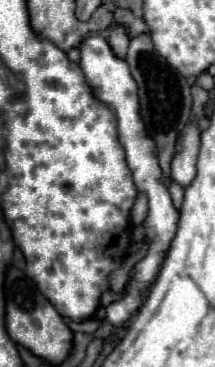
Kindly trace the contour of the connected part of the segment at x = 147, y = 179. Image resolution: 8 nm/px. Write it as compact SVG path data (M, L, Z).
M95 37L87 40L83 40L79 46L80 60L79 66L83 68L83 74L95 94L95 98L99 98L101 102L105 102L107 106L111 106L117 114L117 122L119 122L119 140L125 148L125 154L127 154L127 164L133 172L133 180L135 180L135 186L139 192L145 192L147 198L149 198L149 216L147 220L143 222L145 226L145 232L147 232L147 238L151 240L149 244L149 252L147 256L135 264L135 276L129 280L127 288L125 288L125 294L121 300L117 300L115 304L109 304L107 306L107 316L105 320L113 326L121 326L123 322L129 320L129 316L141 306L141 290L151 286L151 282L157 278L157 272L159 272L159 264L161 264L161 258L163 258L163 252L169 248L169 242L171 238L175 236L175 228L177 228L177 222L179 222L179 214L177 210L173 208L173 202L171 202L171 196L169 196L169 190L165 186L165 182L161 180L161 168L157 164L157 156L155 156L155 146L153 142L147 138L145 134L145 126L141 122L141 116L139 116L139 98L137 98L137 86L135 86L135 80L131 78L131 72L127 68L127 64L119 58L113 56L113 52L106 39Z

